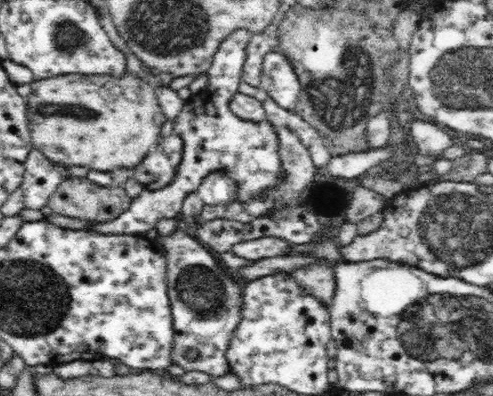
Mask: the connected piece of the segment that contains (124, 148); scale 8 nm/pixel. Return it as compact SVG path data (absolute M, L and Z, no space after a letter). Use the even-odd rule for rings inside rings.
M128 73L125 80L110 76L60 75L33 81L31 88L33 90L27 98L31 144L52 162L66 166L88 166L94 170L114 170L120 166L133 170L160 140L165 116L157 99L157 89L132 73Z

